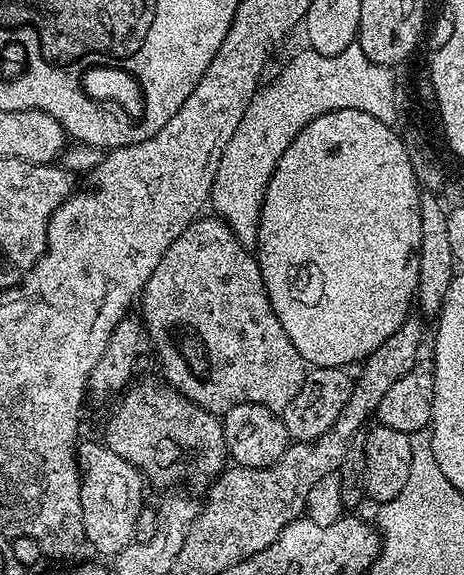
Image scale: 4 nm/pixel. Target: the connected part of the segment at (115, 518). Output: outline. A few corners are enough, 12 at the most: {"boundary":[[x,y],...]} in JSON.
{"boundary":[[103,442],[78,448],[84,539],[134,543],[146,481]]}

